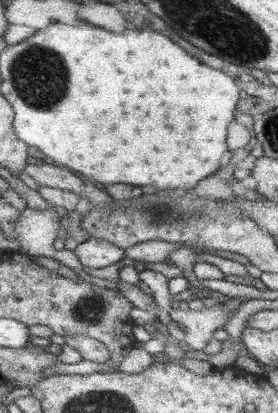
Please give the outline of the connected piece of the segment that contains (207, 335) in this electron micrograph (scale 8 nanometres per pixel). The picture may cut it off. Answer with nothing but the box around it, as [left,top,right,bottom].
[168,303,236,351]

